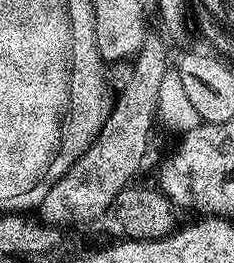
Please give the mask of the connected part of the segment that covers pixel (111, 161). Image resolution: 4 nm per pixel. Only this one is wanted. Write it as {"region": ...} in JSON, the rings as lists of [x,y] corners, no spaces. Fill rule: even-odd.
{"region":[[[153,32],[146,33],[143,46],[140,47],[139,51],[133,58],[133,64],[135,70],[134,77],[132,77],[132,79],[128,80],[120,87],[121,92],[120,94],[117,94],[116,100],[114,101],[113,109],[112,111],[109,112],[107,122],[105,122],[104,126],[101,127],[100,134],[93,141],[91,147],[89,147],[87,151],[85,151],[83,155],[81,155],[79,159],[77,159],[76,162],[73,163],[68,168],[68,170],[65,171],[64,175],[62,175],[60,179],[56,181],[56,183],[51,185],[51,187],[48,190],[48,193],[41,199],[40,203],[38,204],[37,216],[41,223],[46,224],[49,227],[63,228],[63,226],[75,226],[77,224],[87,224],[101,217],[104,213],[106,215],[112,209],[113,203],[114,201],[117,200],[118,194],[121,193],[122,189],[128,187],[128,184],[130,183],[129,178],[133,177],[138,172],[143,162],[143,158],[147,152],[147,148],[149,146],[149,136],[151,134],[153,120],[155,124],[155,119],[157,116],[157,104],[159,97],[161,97],[163,78],[166,77],[166,74],[171,66],[171,60],[169,64],[169,52],[167,50],[167,46],[164,40],[159,35],[153,34]]]}

